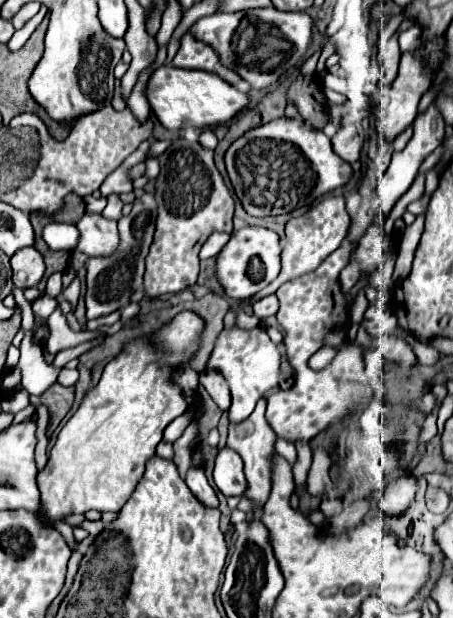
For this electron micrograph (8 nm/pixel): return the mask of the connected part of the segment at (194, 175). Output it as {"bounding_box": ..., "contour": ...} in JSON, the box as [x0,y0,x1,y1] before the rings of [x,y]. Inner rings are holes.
{"bounding_box":[145,137,233,297],"contour":[[[177,137],[171,141],[165,153],[159,157],[161,173],[155,179],[155,201],[157,201],[157,223],[155,237],[151,243],[151,251],[147,255],[147,271],[145,271],[145,293],[151,297],[159,297],[165,293],[179,293],[191,285],[195,285],[199,275],[199,249],[205,239],[217,229],[233,231],[233,197],[213,163],[213,151],[205,149],[199,141],[187,141],[185,137]]]}

